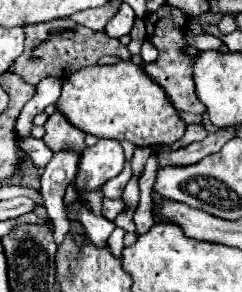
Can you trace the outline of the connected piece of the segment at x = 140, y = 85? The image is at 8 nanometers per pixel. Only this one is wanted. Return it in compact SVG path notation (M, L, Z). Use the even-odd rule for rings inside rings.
M118 62L114 66L84 66L62 82L62 96L56 108L66 120L96 138L128 140L136 146L172 144L182 138L186 124L178 118L166 92L136 64Z

